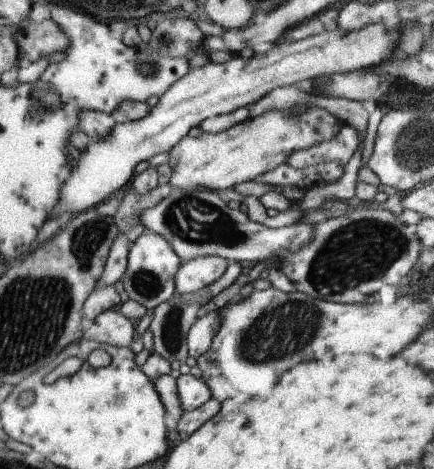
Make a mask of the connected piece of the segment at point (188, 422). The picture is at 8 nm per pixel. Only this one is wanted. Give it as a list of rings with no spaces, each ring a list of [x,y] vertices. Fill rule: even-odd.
[[[211,398],[196,410],[188,411],[182,414],[182,418],[176,422],[170,413],[166,413],[166,424],[168,424],[168,440],[170,446],[186,440],[193,432],[196,432],[202,424],[210,418],[214,418],[220,412],[222,402]]]

